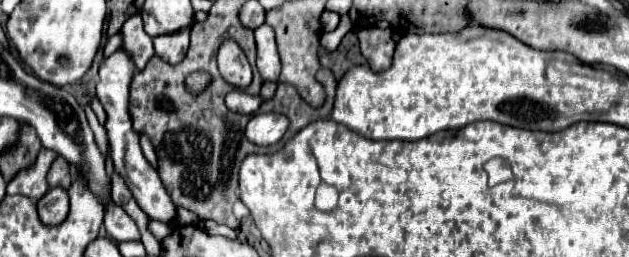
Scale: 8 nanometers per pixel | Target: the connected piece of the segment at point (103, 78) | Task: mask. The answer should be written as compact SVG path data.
M117 50L111 54L103 66L99 68L99 84L97 84L97 98L101 106L107 112L107 140L111 144L111 160L115 166L115 172L127 182L127 188L131 194L135 194L135 200L139 202L139 208L151 218L151 220L161 220L161 222L171 222L175 218L175 204L171 202L167 190L161 184L159 174L151 168L151 164L145 160L141 146L139 146L139 134L131 126L131 114L129 114L129 82L135 74L135 66L131 58L123 52Z

